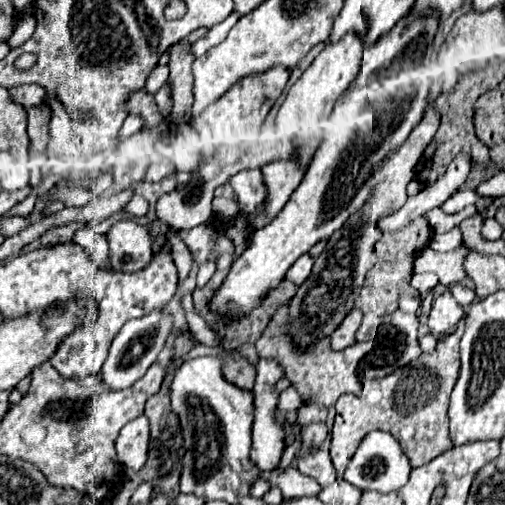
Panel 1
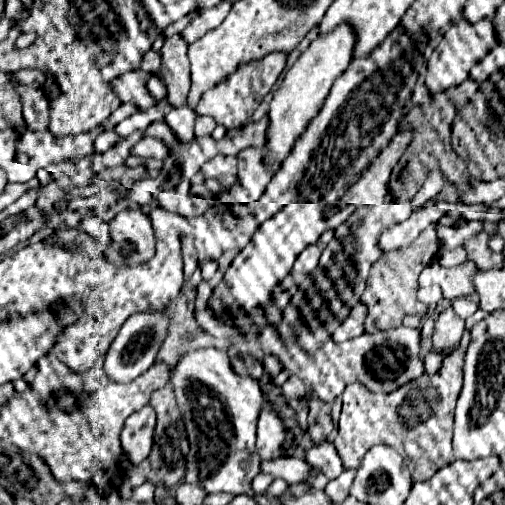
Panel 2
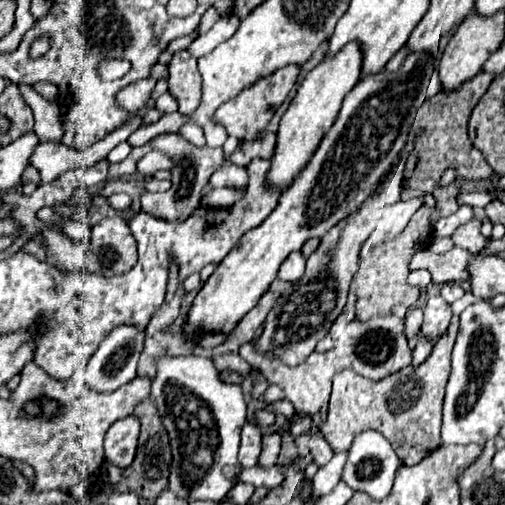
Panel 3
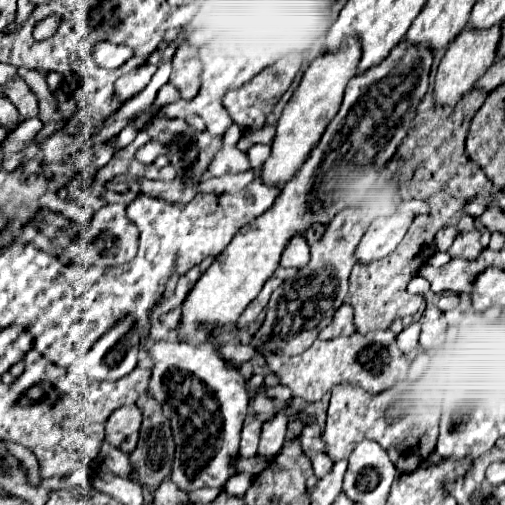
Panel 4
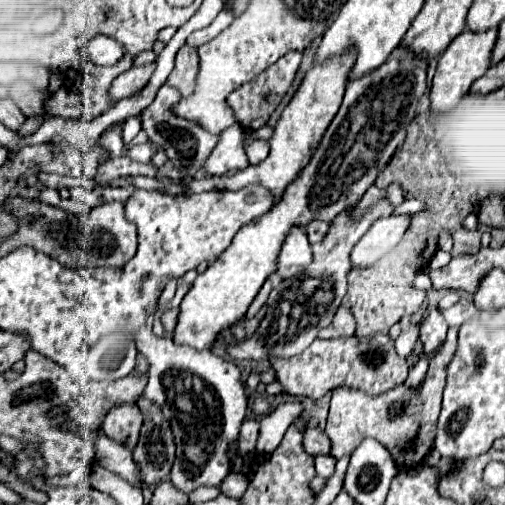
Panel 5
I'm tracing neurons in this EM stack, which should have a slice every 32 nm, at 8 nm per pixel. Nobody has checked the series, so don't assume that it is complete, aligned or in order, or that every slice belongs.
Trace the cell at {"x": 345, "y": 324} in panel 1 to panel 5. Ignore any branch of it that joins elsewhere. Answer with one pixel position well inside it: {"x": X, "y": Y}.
{"x": 344, "y": 326}

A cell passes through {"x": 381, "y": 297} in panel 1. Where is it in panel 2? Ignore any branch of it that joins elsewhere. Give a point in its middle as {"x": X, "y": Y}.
{"x": 391, "y": 292}

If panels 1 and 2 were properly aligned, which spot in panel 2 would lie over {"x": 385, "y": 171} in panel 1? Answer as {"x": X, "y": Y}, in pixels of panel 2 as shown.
{"x": 360, "y": 183}

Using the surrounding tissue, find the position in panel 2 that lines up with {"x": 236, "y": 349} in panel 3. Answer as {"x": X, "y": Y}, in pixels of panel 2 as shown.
{"x": 252, "y": 340}

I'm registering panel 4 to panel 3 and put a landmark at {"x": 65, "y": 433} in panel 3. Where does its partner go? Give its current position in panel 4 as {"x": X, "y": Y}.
{"x": 67, "y": 422}

